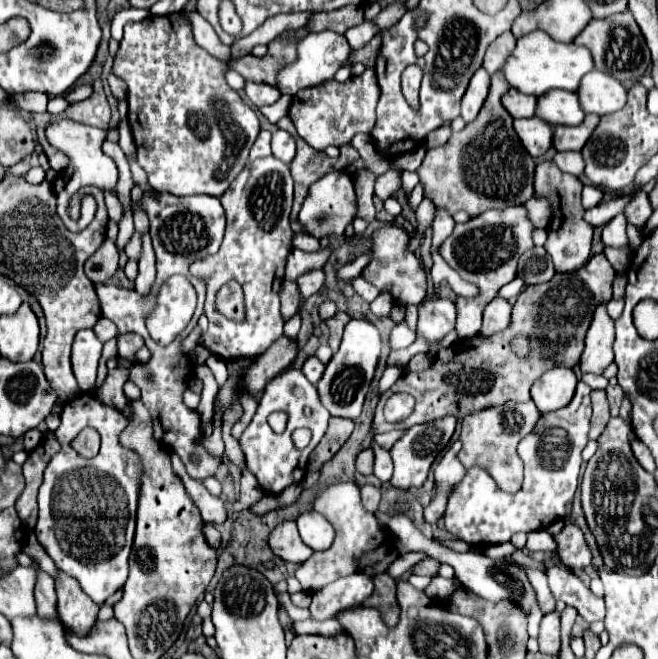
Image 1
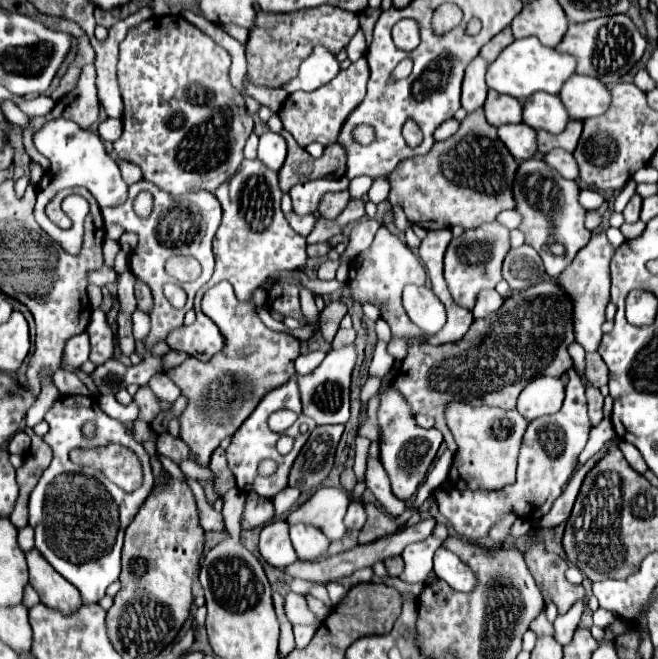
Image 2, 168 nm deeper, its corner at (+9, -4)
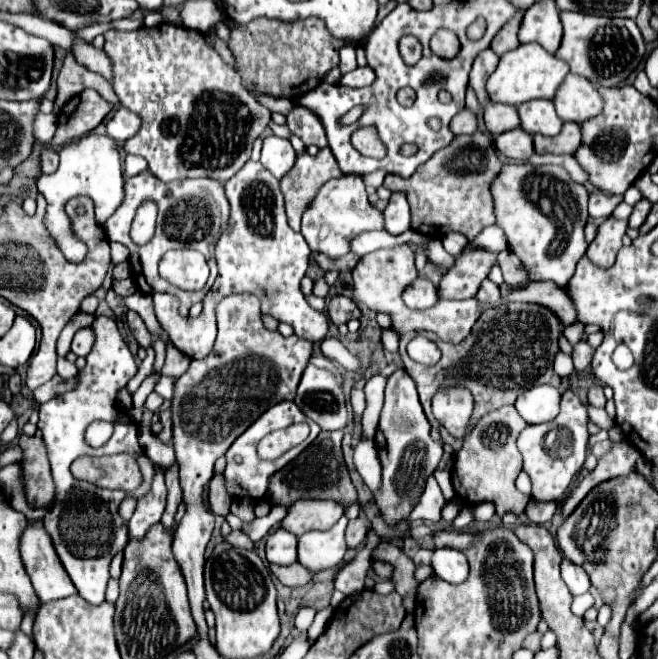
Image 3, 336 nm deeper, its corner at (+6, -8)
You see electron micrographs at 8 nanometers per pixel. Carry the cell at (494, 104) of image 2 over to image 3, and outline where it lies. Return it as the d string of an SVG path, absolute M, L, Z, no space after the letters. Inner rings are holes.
M487 102L485 104L485 126L493 136L499 136L501 132L513 130L519 126L519 114L515 106L499 104L499 102Z

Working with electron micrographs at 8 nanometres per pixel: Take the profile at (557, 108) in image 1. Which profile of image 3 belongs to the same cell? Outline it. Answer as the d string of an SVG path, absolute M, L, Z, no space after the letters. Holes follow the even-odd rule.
M531 100L521 104L517 110L521 118L521 128L529 134L555 136L563 128L563 120L557 118L551 100Z

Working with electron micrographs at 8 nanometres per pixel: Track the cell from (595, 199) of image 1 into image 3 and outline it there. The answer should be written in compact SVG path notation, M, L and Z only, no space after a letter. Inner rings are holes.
M595 192L589 196L589 216L591 218L609 218L621 200L623 200L623 196L609 196L603 192Z

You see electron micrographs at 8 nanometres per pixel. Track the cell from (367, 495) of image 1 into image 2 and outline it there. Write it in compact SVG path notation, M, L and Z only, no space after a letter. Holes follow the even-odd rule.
M352 502L348 506L348 512L346 512L346 518L344 518L344 524L348 530L360 530L366 522L366 510L362 506L362 502Z

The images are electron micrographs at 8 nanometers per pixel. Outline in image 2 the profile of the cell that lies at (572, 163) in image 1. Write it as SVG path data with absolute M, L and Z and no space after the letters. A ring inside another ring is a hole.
M550 150L548 154L544 154L544 162L552 168L556 168L564 178L570 178L570 180L576 180L578 178L578 166L576 166L576 160L570 152L566 150Z

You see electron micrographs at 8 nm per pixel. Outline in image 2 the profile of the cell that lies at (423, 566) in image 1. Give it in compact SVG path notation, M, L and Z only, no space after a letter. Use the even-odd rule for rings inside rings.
M400 556L386 558L384 566L386 566L386 572L388 572L388 576L400 576L400 572L404 570L404 562L402 562L402 558L400 558Z

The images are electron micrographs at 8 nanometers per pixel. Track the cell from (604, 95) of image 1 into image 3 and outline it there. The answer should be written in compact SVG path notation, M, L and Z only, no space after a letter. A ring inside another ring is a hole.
M567 74L553 98L553 104L563 122L583 124L585 120L603 112L603 98L597 92L597 86L575 74Z

